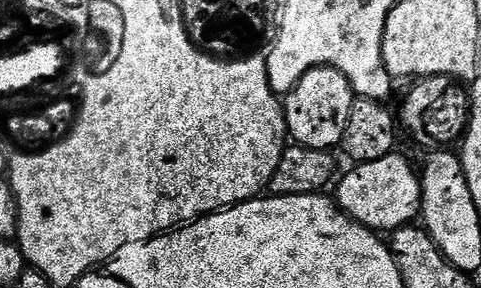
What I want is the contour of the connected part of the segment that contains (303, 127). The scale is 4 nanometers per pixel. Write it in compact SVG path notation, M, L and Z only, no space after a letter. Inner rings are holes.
M327 65L310 69L284 97L289 140L293 144L313 149L337 150L344 139L348 115L352 115L352 103L355 99L354 89L343 73Z

